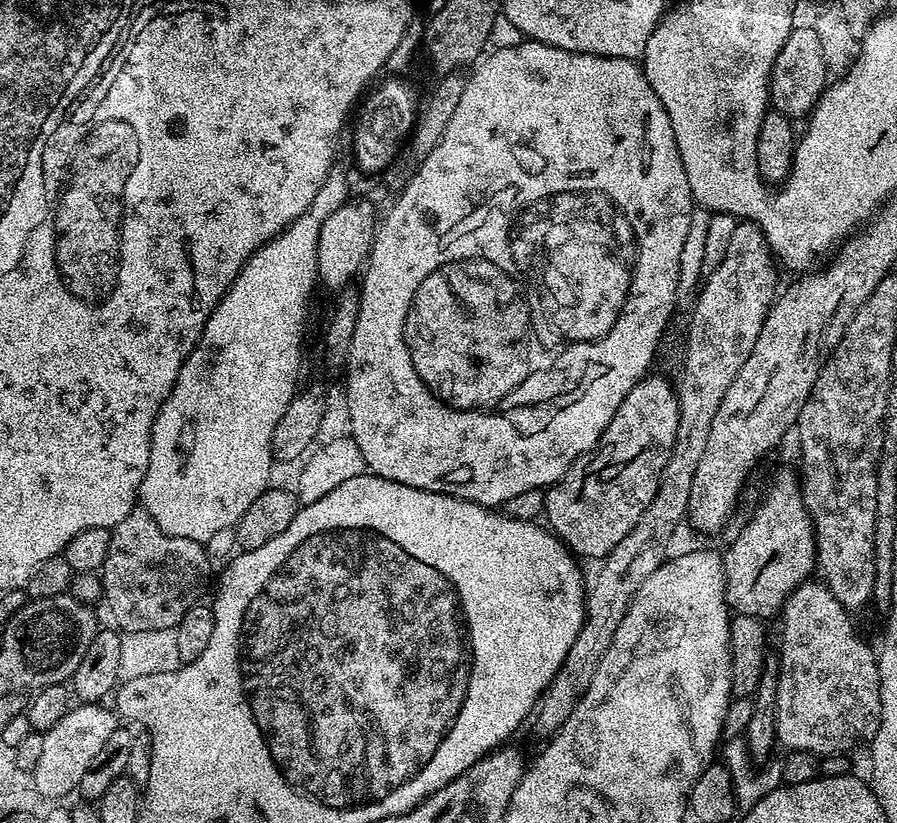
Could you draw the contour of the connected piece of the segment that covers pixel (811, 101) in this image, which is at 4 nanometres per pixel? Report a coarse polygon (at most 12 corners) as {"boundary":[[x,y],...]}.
{"boundary":[[793,27],[770,81],[771,107],[807,117],[830,69],[814,28]]}

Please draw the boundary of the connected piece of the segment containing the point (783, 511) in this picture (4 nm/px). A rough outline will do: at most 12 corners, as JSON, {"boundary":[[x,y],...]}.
{"boundary":[[793,472],[723,553],[733,613],[777,615],[817,571]]}

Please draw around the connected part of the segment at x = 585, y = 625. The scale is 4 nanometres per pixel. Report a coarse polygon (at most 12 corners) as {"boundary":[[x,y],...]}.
{"boundary":[[737,223],[688,324],[674,450],[603,557],[538,701],[555,736],[688,515],[714,414],[776,302],[777,261]]}

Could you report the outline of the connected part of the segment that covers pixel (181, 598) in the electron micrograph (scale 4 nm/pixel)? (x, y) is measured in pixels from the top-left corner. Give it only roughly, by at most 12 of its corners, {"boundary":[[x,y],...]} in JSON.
{"boundary":[[142,506],[111,529],[103,597],[123,633],[175,627],[212,558]]}

